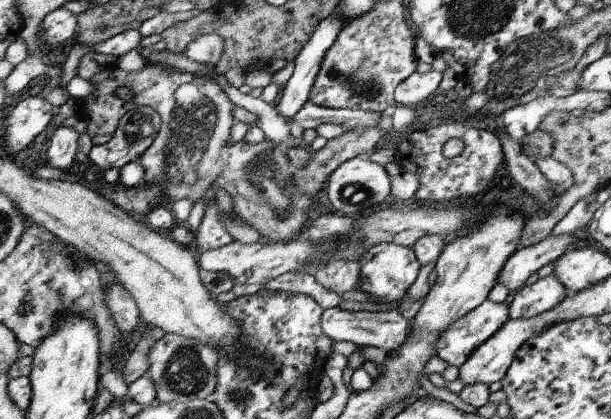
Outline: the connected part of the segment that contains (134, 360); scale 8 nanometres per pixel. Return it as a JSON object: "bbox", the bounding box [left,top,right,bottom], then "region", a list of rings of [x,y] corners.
{"bbox":[123,327,165,385],"region":[[[151,327],[151,330],[142,331],[137,341],[131,347],[123,365],[123,381],[130,385],[147,371],[147,353],[151,346],[165,335],[165,332],[158,327]]]}

